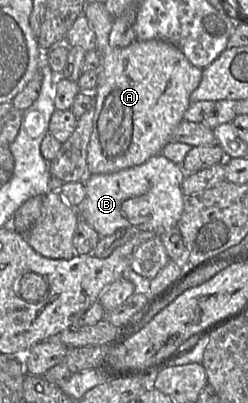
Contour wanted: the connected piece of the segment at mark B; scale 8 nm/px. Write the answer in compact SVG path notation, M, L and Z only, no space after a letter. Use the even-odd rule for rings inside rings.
M162 154L150 157L140 165L109 174L88 174L84 179L86 197L78 205L80 219L86 221L100 237L109 236L124 227L150 231L156 235L177 227L185 196L181 184L186 172Z

